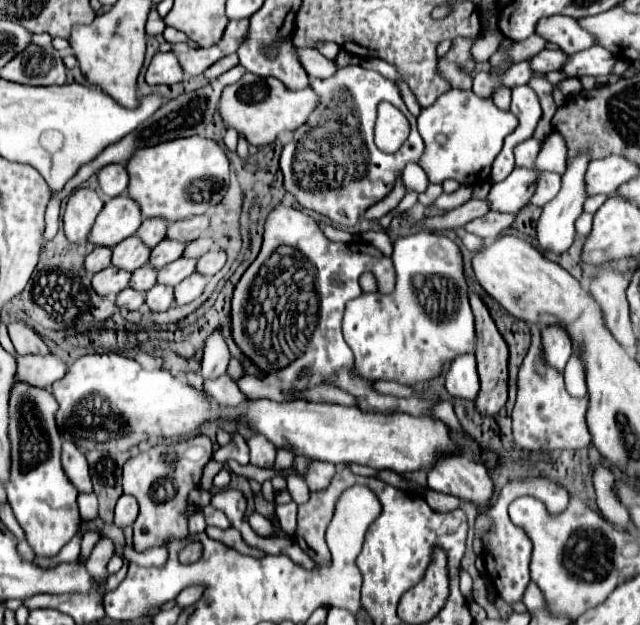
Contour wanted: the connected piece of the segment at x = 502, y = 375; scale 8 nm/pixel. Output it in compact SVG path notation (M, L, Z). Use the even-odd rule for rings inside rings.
M469 292L469 304L473 308L475 314L475 330L477 330L477 372L481 378L481 390L475 398L475 410L481 416L495 416L499 414L501 408L505 408L507 404L507 392L509 392L509 348L503 340L503 336L499 336L499 330L495 326L495 322L491 320L491 314L487 310L487 306L481 302L481 298L475 292Z

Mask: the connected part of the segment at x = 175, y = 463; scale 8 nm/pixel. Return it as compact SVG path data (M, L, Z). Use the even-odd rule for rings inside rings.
M197 436L197 438L189 438L185 442L179 444L157 444L153 448L149 448L147 452L129 458L123 466L123 492L131 494L137 498L139 502L139 518L135 520L135 534L139 534L139 548L135 548L135 552L145 552L149 548L155 546L163 546L167 536L177 536L177 538L185 538L187 536L187 508L189 504L189 492L193 488L199 488L201 484L201 474L205 464L211 460L213 456L213 444L207 436Z

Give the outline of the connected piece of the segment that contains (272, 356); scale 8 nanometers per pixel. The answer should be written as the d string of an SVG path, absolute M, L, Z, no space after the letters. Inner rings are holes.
M283 204L277 206L267 216L259 256L233 288L233 340L263 374L275 372L275 378L285 384L293 384L299 376L307 376L313 386L329 384L351 394L363 412L411 414L417 418L435 420L435 400L385 396L373 388L371 380L355 372L355 356L343 340L341 320L345 304L351 298L361 296L357 280L363 272L371 272L375 276L378 292L391 293L395 288L395 271L391 258L385 258L371 244L361 240L349 244L331 242L325 238L317 222L305 212ZM275 252L285 256L285 262L279 264L277 270L271 270L271 274L261 274L267 260ZM291 276L295 278L291 280Z

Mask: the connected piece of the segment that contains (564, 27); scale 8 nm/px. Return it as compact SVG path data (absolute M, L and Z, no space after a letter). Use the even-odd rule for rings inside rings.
M569 16L543 18L537 26L537 34L541 34L547 42L557 44L567 54L575 54L597 44L595 36L579 28L579 20L569 18Z

